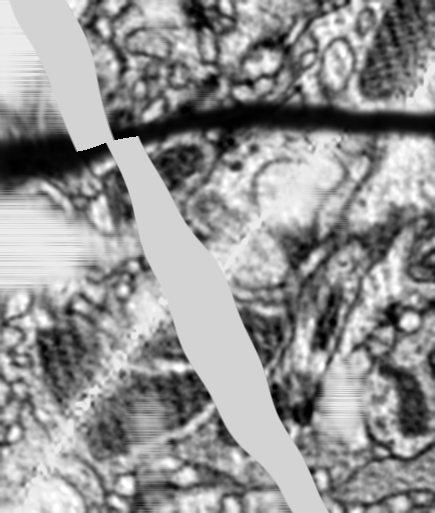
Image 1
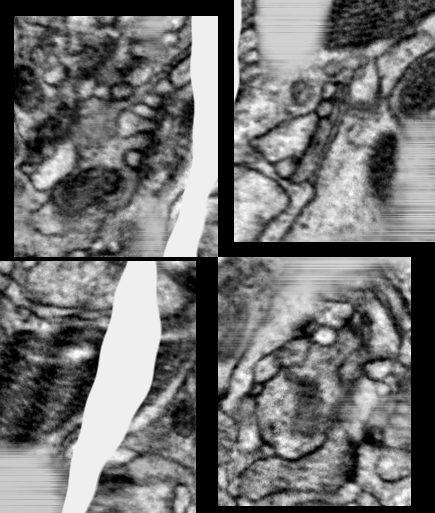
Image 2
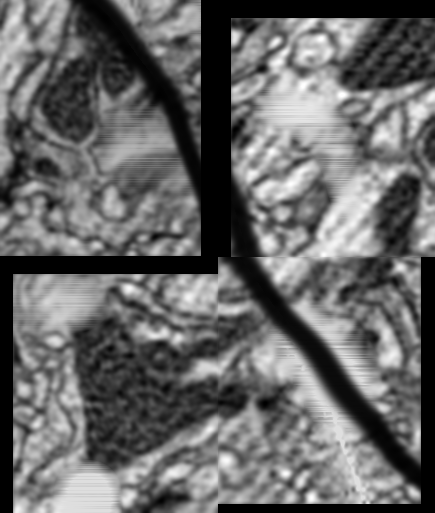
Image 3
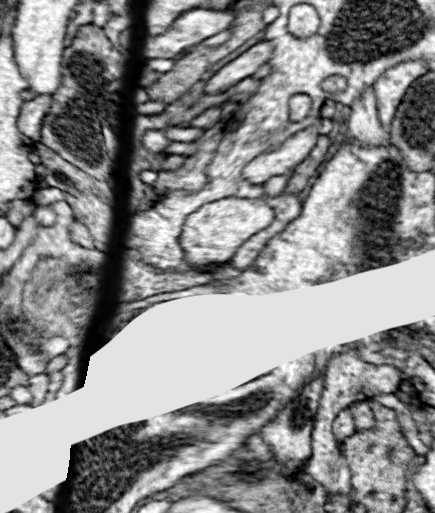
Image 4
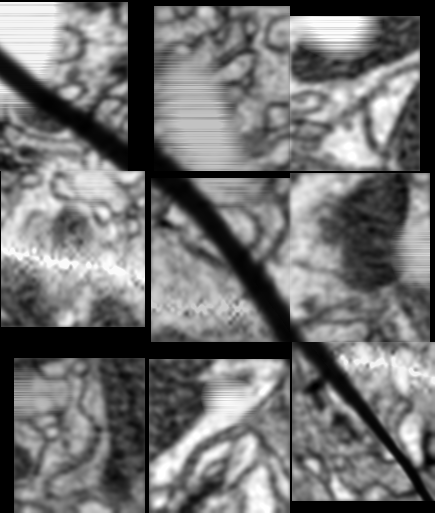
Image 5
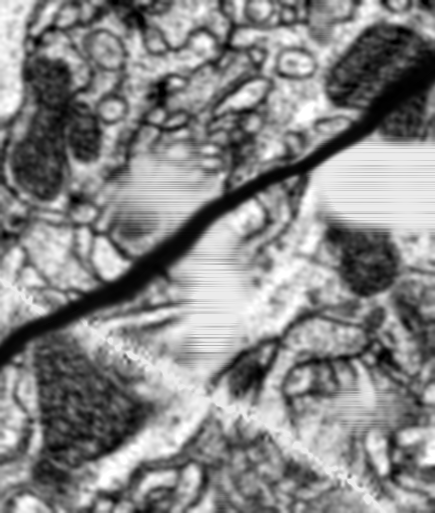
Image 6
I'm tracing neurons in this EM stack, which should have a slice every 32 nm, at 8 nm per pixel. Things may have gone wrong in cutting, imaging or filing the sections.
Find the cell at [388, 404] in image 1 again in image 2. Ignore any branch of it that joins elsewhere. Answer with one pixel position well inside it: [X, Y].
[295, 402]

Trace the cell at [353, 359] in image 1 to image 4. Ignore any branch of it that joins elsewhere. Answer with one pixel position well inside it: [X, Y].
[344, 426]

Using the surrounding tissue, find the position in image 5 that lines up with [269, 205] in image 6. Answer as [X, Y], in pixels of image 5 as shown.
[257, 211]

